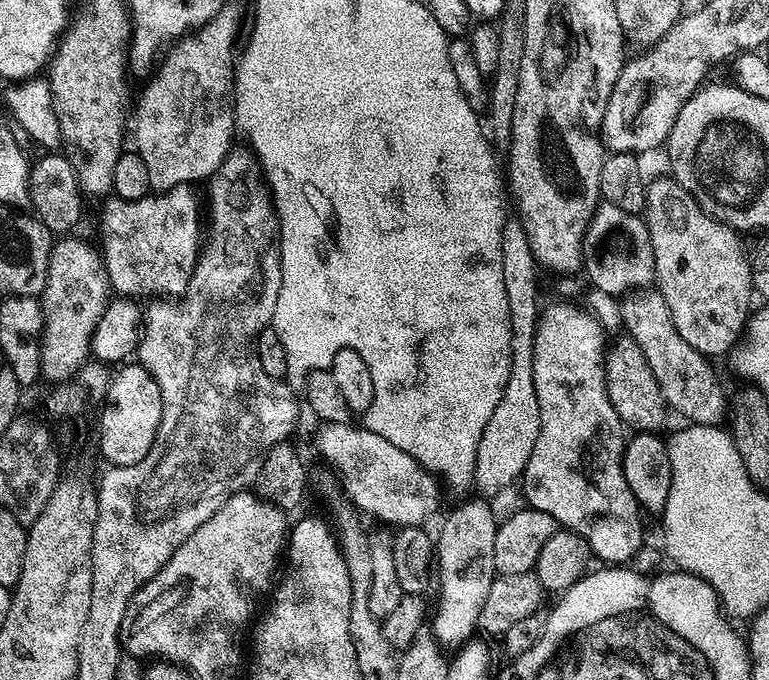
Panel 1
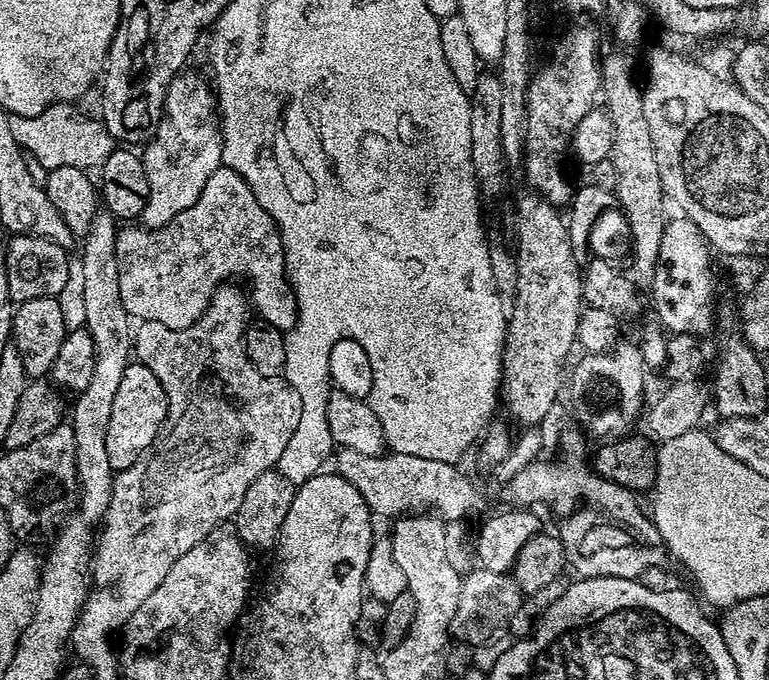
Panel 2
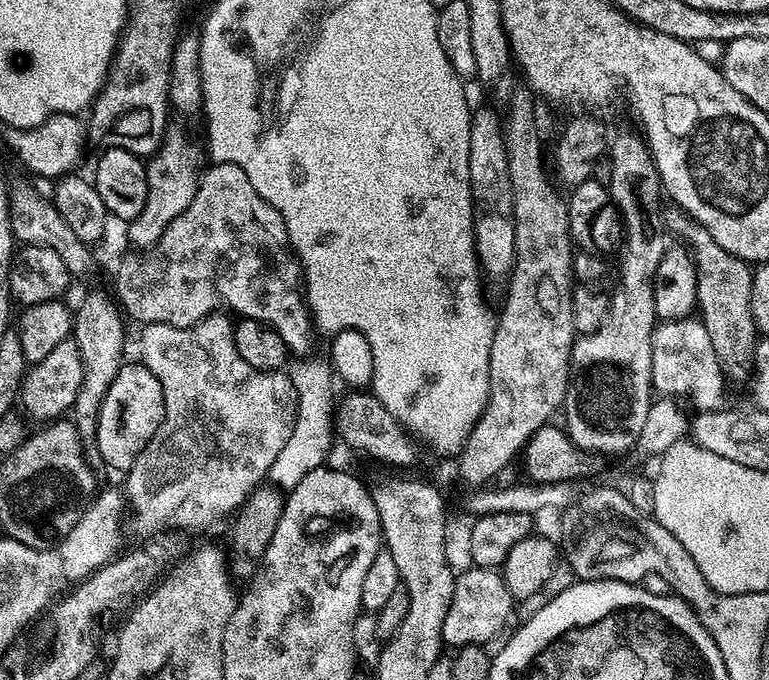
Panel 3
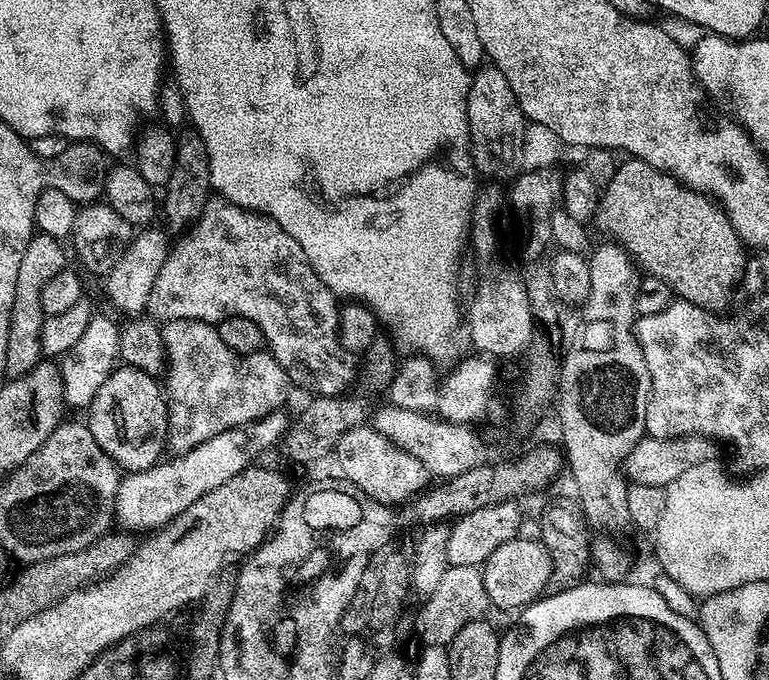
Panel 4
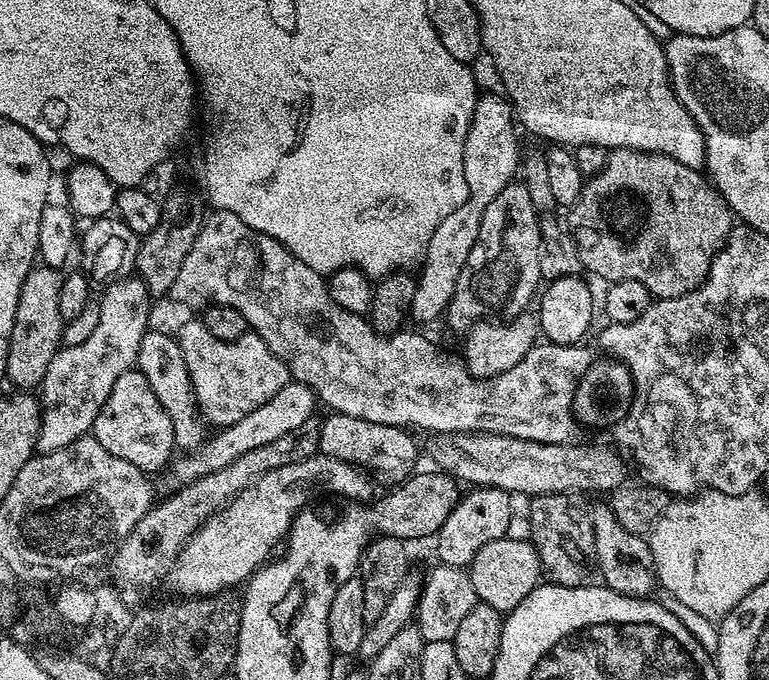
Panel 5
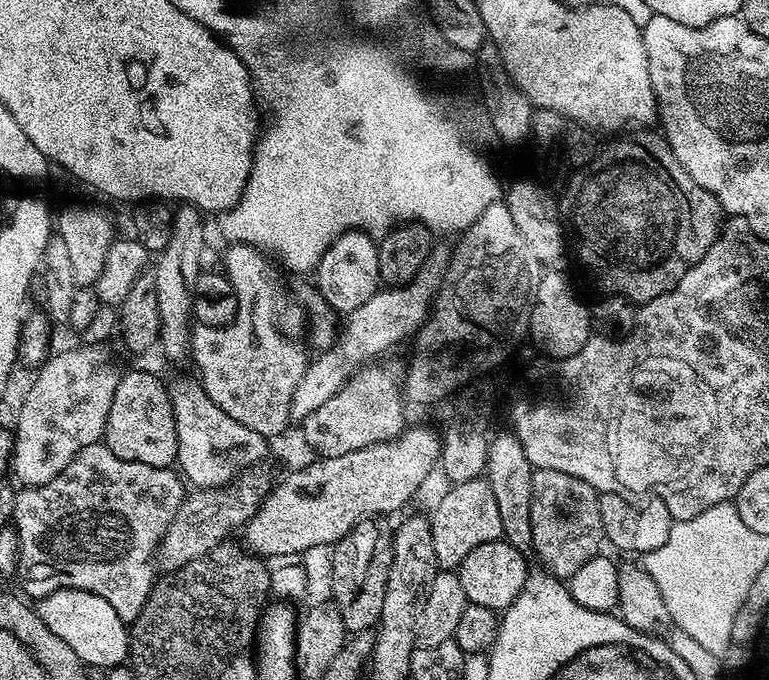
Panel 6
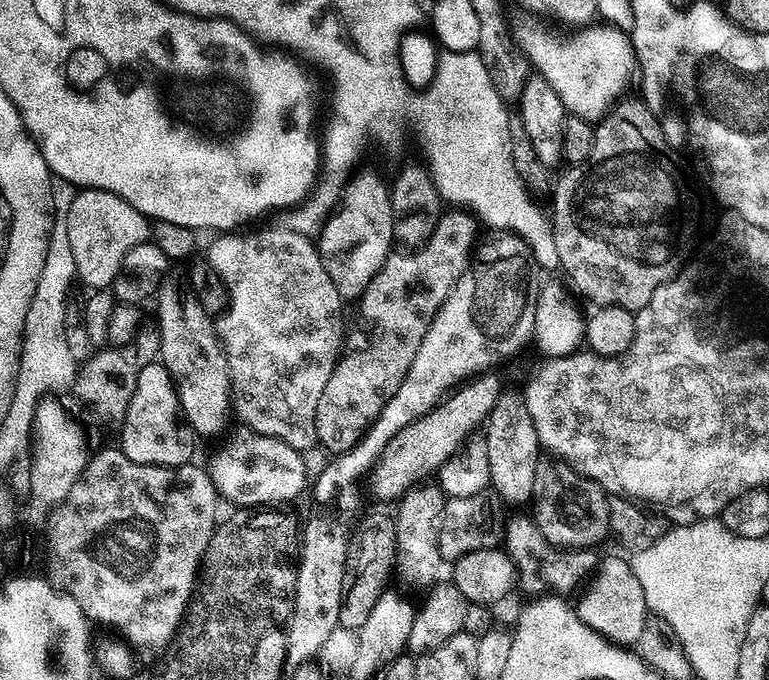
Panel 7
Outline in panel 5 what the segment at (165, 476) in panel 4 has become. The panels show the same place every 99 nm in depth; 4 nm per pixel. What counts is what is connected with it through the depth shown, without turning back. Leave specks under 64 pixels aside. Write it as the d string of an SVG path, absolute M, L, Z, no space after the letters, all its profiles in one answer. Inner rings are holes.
M290 382L286 386L282 386L282 390L278 390L278 394L274 394L274 398L270 398L270 402L262 402L262 406L258 406L258 410L250 410L250 414L246 414L238 422L221 427L217 431L220 433L201 452L196 452L189 460L182 461L177 466L176 472L181 476L181 481L191 482L199 476L205 476L208 472L215 471L216 468L222 468L234 462L242 454L246 454L248 450L266 446L278 438L282 438L282 434L290 434L290 430L298 430L298 426L302 426L302 422L313 419L312 407L317 407L317 404L316 397L306 385Z

